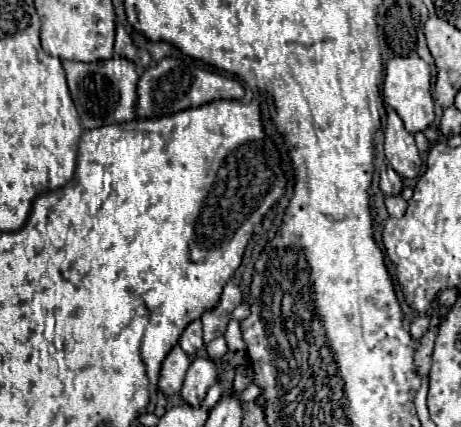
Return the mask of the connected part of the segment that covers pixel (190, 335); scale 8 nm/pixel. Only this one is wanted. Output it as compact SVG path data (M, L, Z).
M194 320L194 322L190 322L186 326L186 330L180 336L180 346L182 346L182 350L188 356L194 356L198 350L204 348L204 342L202 342L202 322L200 320Z

